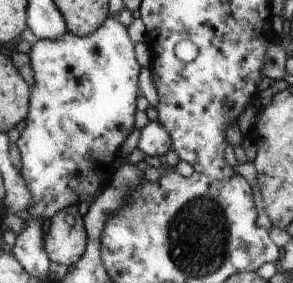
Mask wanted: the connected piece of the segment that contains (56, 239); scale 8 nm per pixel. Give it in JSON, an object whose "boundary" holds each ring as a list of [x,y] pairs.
{"boundary":[[[77,205],[64,208],[50,220],[49,232],[44,238],[44,247],[55,262],[70,267],[79,262],[87,251],[89,235]]]}

